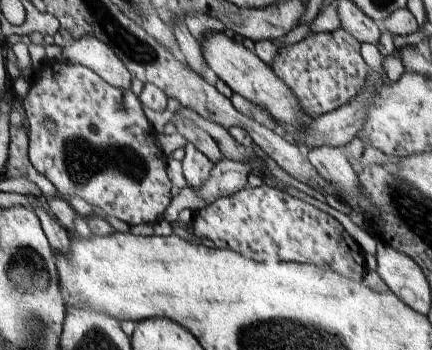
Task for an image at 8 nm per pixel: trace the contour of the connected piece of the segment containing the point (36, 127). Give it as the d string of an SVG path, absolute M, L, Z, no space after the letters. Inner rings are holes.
M46 60L30 81L31 90L21 102L29 122L30 160L35 169L54 182L65 200L77 196L129 226L160 222L175 190L167 175L167 158L155 144L157 133L131 88L111 86L87 66L65 61ZM45 120L55 124L53 132L45 126Z

